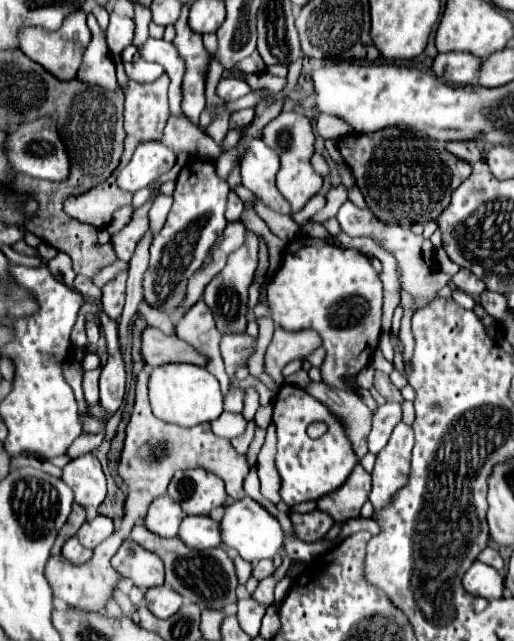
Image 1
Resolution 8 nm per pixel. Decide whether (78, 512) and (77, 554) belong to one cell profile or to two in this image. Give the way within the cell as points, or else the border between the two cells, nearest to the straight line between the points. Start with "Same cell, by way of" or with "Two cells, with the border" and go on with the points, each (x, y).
Two cells, with the border (62, 555), (61, 551), (63, 545), (71, 537), (76, 536)

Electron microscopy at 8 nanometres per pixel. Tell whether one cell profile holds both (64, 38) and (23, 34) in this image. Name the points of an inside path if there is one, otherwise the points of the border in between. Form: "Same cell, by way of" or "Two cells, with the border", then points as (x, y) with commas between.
Same cell, by way of (45, 38)

